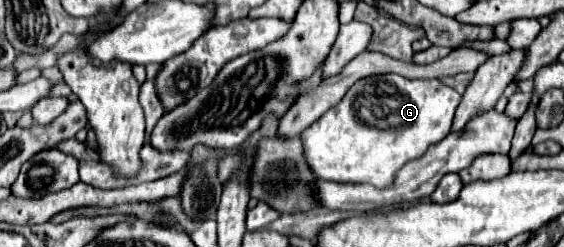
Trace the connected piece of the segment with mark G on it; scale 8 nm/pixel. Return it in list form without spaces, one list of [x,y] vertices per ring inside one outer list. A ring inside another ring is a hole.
[[[392,73],[360,79],[336,107],[300,133],[304,155],[314,175],[320,179],[390,187],[398,169],[408,161],[422,157],[432,143],[442,141],[450,133],[458,103],[460,93],[438,79],[406,79]],[[362,103],[372,107],[368,107],[368,111],[362,107],[362,113],[354,107]]]

